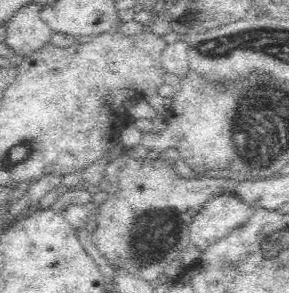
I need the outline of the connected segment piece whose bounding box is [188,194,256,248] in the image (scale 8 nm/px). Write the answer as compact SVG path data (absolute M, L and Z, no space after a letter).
M220 194L214 196L210 204L204 204L201 210L188 223L188 230L190 240L198 248L206 248L206 244L212 244L214 240L220 240L240 228L255 213L256 208L244 204L233 194Z

